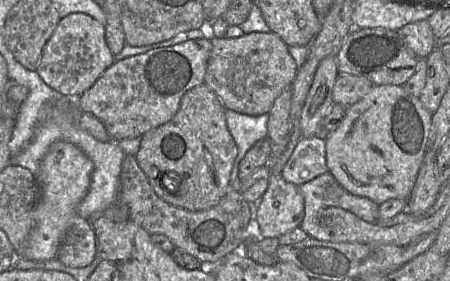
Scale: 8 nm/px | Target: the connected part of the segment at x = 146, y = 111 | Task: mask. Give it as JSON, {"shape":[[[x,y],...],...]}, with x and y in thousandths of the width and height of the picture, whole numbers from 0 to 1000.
{"shape":[[[467,128],[338,174],[256,221],[202,313],[167,349],[180,402],[202,402],[236,452],[251,498],[316,488],[393,402],[404,342],[453,292],[471,178]]]}

